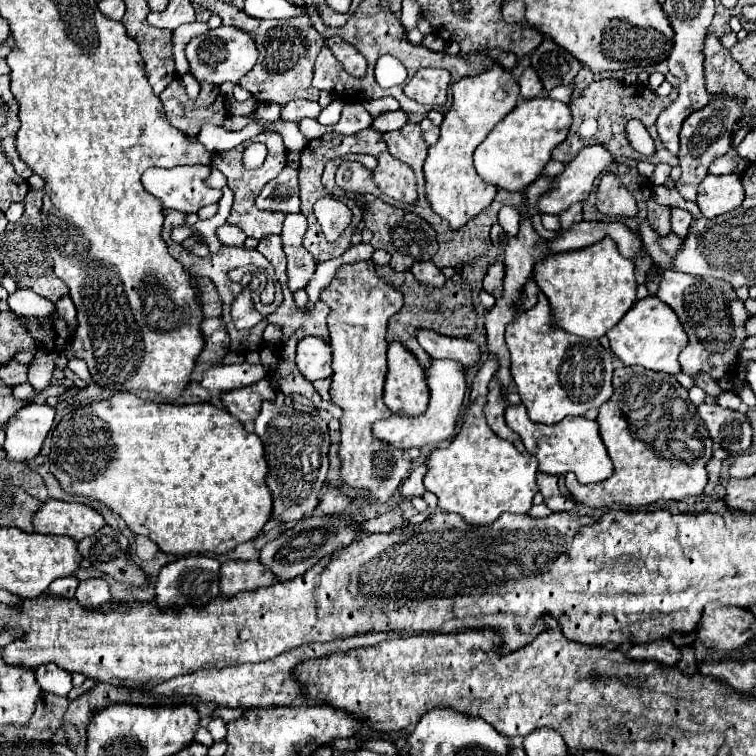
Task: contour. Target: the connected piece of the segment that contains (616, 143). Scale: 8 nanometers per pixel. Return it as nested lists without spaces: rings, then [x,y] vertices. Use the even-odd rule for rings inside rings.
[[[605,77],[605,79],[593,81],[591,85],[587,85],[587,87],[583,89],[583,93],[577,97],[577,101],[571,99],[569,109],[571,109],[571,113],[573,113],[573,125],[571,125],[571,129],[569,129],[567,139],[553,149],[553,159],[569,163],[571,159],[575,159],[575,155],[581,151],[581,147],[585,147],[585,145],[589,145],[589,143],[593,141],[593,143],[605,145],[607,149],[611,149],[611,153],[617,153],[617,157],[633,157],[633,159],[637,159],[637,161],[649,161],[649,163],[653,163],[653,165],[657,165],[657,163],[667,163],[667,165],[673,167],[673,165],[677,165],[677,157],[675,157],[673,153],[669,153],[669,151],[663,147],[663,143],[655,137],[655,135],[657,135],[655,121],[657,121],[659,113],[661,113],[663,109],[667,109],[677,97],[679,97],[679,89],[673,89],[667,97],[659,97],[655,91],[651,91],[651,89],[649,89],[647,85],[643,85],[643,83],[625,85],[623,81],[613,79],[613,77]],[[587,119],[593,119],[593,121],[597,123],[597,131],[595,131],[589,139],[585,139],[585,137],[579,133],[581,123],[587,121]],[[631,119],[643,121],[643,125],[647,127],[647,131],[655,137],[655,147],[657,147],[657,151],[655,151],[653,157],[643,157],[641,153],[637,153],[637,151],[629,145],[625,125],[627,125],[627,121],[631,121]]]

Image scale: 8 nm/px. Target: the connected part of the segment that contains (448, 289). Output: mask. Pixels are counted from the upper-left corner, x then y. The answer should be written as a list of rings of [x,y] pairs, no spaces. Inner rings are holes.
[[[389,265],[375,267],[375,273],[381,279],[385,279],[387,283],[391,283],[397,291],[403,293],[403,309],[389,319],[387,341],[401,341],[409,351],[413,351],[413,355],[419,359],[421,365],[427,365],[429,355],[423,353],[423,349],[419,347],[419,343],[415,339],[415,329],[419,329],[419,327],[433,329],[433,331],[437,331],[441,335],[447,335],[447,337],[467,337],[467,335],[473,333],[473,329],[475,329],[475,311],[473,311],[473,305],[471,305],[469,285],[463,283],[459,275],[455,275],[453,279],[447,279],[445,287],[441,287],[437,291],[433,287],[427,287],[427,285],[419,283],[409,271],[403,273],[403,275],[397,275]]]

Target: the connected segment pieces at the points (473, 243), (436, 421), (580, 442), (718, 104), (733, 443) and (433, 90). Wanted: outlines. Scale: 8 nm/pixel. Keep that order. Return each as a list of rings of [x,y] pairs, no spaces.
[[[499,189],[499,191],[497,191],[495,201],[493,201],[487,209],[483,209],[483,213],[479,213],[477,217],[473,217],[473,219],[471,219],[463,229],[459,229],[459,231],[455,231],[455,233],[451,233],[451,227],[447,225],[447,221],[443,221],[441,217],[437,219],[437,217],[431,213],[431,207],[427,205],[425,193],[423,193],[423,197],[421,197],[421,199],[417,197],[417,201],[415,201],[413,205],[405,205],[405,203],[399,203],[399,205],[401,205],[401,207],[405,207],[405,209],[409,209],[409,211],[415,211],[419,217],[427,219],[427,221],[431,223],[431,227],[437,231],[437,237],[439,237],[439,239],[437,239],[437,243],[439,243],[439,251],[437,251],[437,255],[433,257],[433,263],[435,263],[437,267],[447,267],[447,265],[455,267],[455,265],[459,265],[459,263],[465,263],[465,261],[473,259],[475,255],[485,253],[485,251],[487,251],[489,229],[491,229],[491,225],[497,221],[497,211],[499,211],[503,205],[519,205],[521,201],[523,201],[521,193],[507,193],[507,191]]]
[[[431,359],[429,367],[425,369],[427,385],[429,385],[429,405],[425,413],[407,417],[403,413],[393,413],[389,419],[375,421],[373,435],[381,441],[387,441],[395,445],[397,449],[409,449],[409,447],[431,447],[449,441],[455,435],[455,423],[459,409],[463,405],[463,395],[467,389],[465,381],[465,369],[461,363],[451,359]]]
[[[509,405],[505,411],[507,425],[521,437],[525,449],[537,457],[539,471],[549,475],[561,475],[573,471],[581,483],[599,483],[613,473],[613,463],[607,455],[607,449],[599,437],[599,427],[595,421],[585,417],[565,417],[557,425],[533,423],[525,411],[525,405]]]
[[[711,95],[709,103],[699,109],[693,111],[681,127],[681,151],[679,151],[679,165],[681,165],[681,177],[677,179],[677,191],[681,193],[681,197],[685,201],[697,201],[697,187],[699,183],[707,177],[709,173],[709,165],[725,155],[729,151],[729,143],[731,143],[731,131],[737,131],[739,127],[739,119],[743,117],[743,101],[729,97],[729,95]]]
[[[701,403],[697,407],[701,419],[705,421],[705,427],[709,431],[709,437],[719,443],[723,449],[727,449],[731,455],[737,455],[751,445],[751,425],[747,421],[745,413],[725,409],[717,403]]]
[[[421,68],[405,85],[405,95],[417,103],[443,107],[447,100],[451,74],[444,69]]]

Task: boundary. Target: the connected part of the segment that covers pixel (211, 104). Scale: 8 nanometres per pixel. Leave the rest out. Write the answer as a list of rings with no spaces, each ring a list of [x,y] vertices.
[[[177,77],[165,87],[159,99],[163,101],[167,121],[187,135],[197,135],[203,123],[221,125],[227,117],[225,97],[215,85],[201,83],[199,99],[189,99],[183,81]]]

